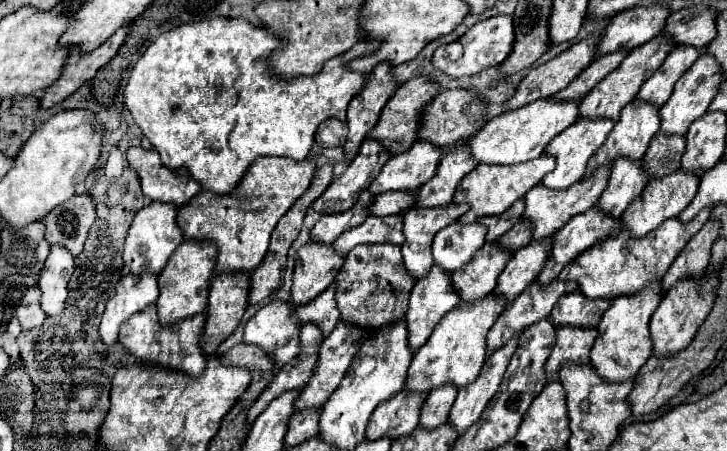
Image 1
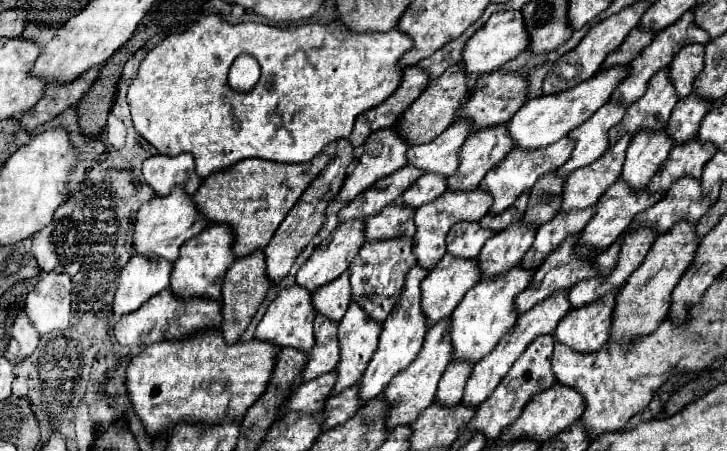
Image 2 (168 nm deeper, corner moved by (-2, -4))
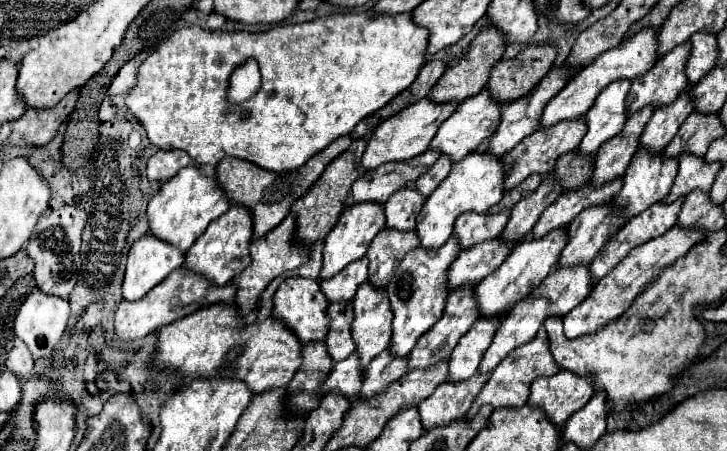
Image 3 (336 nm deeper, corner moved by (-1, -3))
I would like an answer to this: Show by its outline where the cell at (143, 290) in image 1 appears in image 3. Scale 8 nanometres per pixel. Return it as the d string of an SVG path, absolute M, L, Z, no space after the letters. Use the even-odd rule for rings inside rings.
M155 236L139 238L127 256L123 300L135 302L165 280L173 270L183 264L185 252L161 242Z

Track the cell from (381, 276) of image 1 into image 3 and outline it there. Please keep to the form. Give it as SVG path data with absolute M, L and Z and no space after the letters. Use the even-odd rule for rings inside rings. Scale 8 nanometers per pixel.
M383 228L367 248L369 258L369 284L377 290L387 288L391 282L399 262L407 252L419 246L419 238L415 232L399 232L391 228Z

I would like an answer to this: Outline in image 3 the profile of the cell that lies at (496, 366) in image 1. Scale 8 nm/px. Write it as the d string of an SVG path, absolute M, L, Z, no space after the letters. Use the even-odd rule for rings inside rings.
M577 266L573 270L555 270L555 272L551 272L523 302L519 302L519 306L511 308L509 314L501 320L501 326L497 328L491 346L483 354L483 360L479 364L479 372L481 374L493 372L511 350L531 342L549 316L565 316L579 302L585 300L585 296L591 292L591 288L593 286L591 286L591 278L589 278L589 268L587 266Z

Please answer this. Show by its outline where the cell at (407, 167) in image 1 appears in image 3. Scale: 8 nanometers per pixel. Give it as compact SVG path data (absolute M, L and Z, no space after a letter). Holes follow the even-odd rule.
M483 90L457 106L457 110L439 126L435 138L429 144L429 150L439 150L443 156L451 158L451 162L459 162L467 154L475 152L495 132L497 122L499 122L499 102L495 100L491 102L489 92Z

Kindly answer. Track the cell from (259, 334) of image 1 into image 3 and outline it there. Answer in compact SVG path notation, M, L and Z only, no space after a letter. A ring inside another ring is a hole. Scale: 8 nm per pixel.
M295 276L295 278L285 278L275 296L273 296L273 310L271 310L271 318L275 320L281 320L283 324L289 326L289 330L293 334L297 334L299 342L307 344L307 342L317 342L317 340L323 340L327 336L327 328L329 328L329 322L327 322L327 298L321 294L319 290L319 284L315 280L309 280L309 278L301 278L301 276Z

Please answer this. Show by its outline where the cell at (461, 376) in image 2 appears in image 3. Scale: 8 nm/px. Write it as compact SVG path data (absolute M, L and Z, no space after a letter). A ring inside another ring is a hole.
M477 320L471 330L459 340L451 358L449 358L449 378L447 382L463 382L477 372L477 366L491 344L495 330L499 328L497 320Z

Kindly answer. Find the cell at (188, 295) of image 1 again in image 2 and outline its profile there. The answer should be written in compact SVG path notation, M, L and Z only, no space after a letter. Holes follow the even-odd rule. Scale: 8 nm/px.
M212 223L208 225L200 235L196 235L192 241L186 241L180 249L180 257L174 263L172 275L170 275L170 289L178 297L210 297L214 301L220 299L220 287L226 271L236 261L236 255L232 251L234 245L234 233L228 223Z

